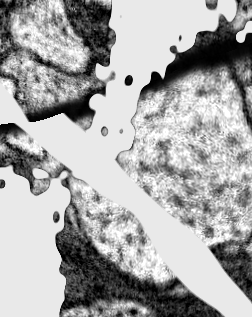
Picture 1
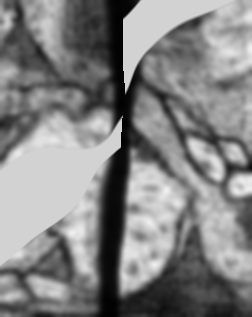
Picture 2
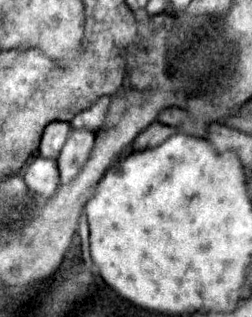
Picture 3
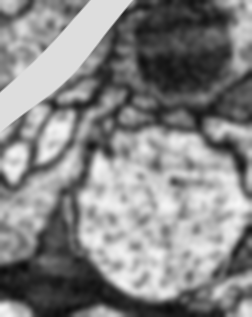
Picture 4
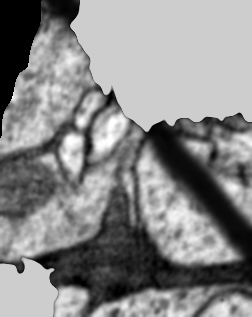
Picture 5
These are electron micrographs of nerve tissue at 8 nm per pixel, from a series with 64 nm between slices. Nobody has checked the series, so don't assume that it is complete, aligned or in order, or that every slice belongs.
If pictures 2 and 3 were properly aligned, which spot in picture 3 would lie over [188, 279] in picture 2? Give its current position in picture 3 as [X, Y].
[74, 281]

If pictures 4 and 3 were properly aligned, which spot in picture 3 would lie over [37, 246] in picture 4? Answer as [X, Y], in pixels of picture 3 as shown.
[57, 265]

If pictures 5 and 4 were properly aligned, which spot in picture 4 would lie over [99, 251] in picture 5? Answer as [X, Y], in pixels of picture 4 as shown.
[41, 270]

